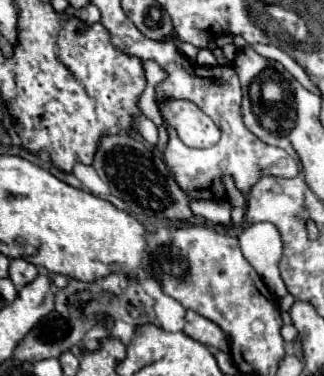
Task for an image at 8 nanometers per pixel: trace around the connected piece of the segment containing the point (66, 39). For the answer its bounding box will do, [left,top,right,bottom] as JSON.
[19,18,147,172]

